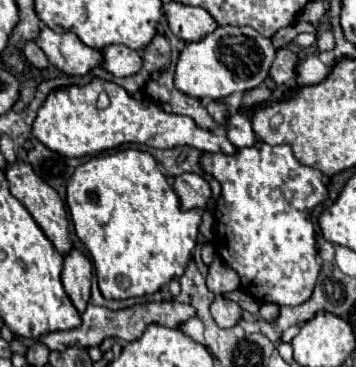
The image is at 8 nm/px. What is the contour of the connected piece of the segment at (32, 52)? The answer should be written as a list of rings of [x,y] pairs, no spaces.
[[[28,40],[24,44],[24,56],[28,58],[30,64],[34,64],[36,68],[46,68],[48,66],[48,60],[44,56],[44,52],[38,48],[38,44],[34,40]]]

